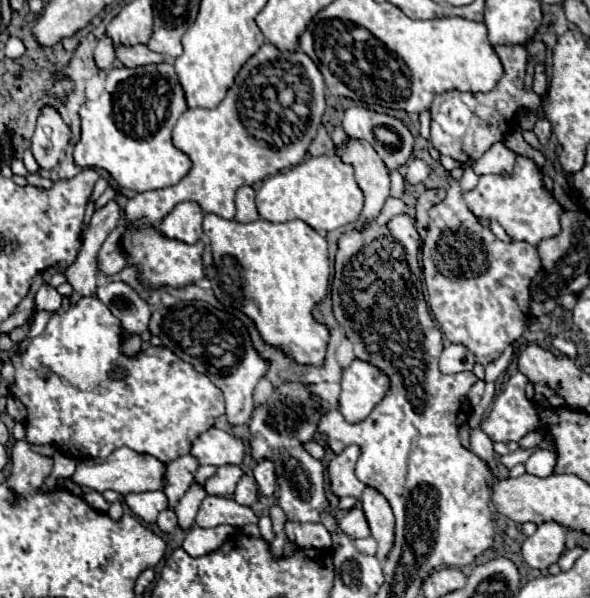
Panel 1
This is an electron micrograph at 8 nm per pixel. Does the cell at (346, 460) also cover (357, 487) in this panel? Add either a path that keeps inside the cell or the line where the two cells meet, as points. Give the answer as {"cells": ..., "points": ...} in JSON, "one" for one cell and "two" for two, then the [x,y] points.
{"cells":"one","points":[[354,482]]}

